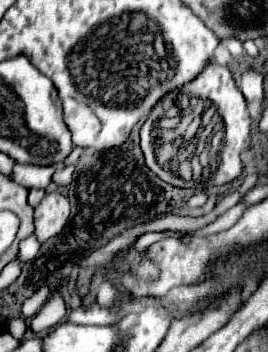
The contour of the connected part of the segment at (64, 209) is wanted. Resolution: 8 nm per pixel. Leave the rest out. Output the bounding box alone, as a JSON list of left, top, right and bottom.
[35,193,69,243]

